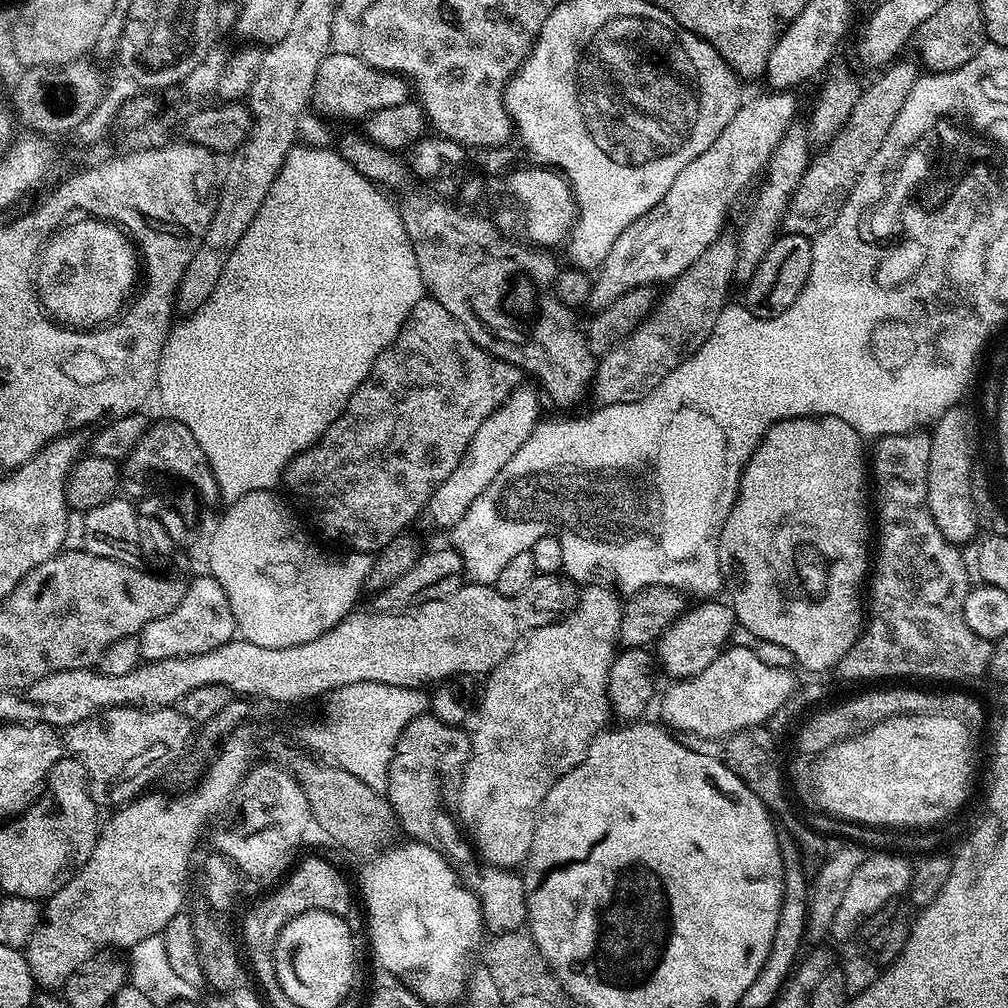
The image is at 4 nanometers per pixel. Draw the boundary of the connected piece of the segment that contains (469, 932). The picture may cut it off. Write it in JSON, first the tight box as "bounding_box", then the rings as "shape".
{"bounding_box":[360,838,483,1006],"shape":[[[415,838],[407,841],[401,848],[389,846],[375,857],[376,860],[364,872],[364,881],[360,884],[360,892],[364,895],[364,904],[368,907],[368,940],[372,943],[372,956],[389,972],[392,976],[397,976],[399,983],[408,988],[426,1006],[432,1004],[456,1004],[460,999],[463,1001],[466,996],[466,989],[470,984],[470,973],[474,968],[474,958],[472,956],[472,944],[476,944],[476,936],[480,936],[480,920],[483,916],[480,900],[475,893],[462,882],[457,875],[455,867],[436,848],[431,848],[431,843],[421,842]]]}

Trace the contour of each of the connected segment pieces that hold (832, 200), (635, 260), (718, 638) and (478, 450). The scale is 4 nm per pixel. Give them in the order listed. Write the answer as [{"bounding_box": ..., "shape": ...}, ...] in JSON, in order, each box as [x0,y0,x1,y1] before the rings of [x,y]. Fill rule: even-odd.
[{"bounding_box":[783,59,922,238],"shape":[[[904,59],[893,60],[869,88],[867,85],[861,91],[846,126],[842,126],[839,134],[811,157],[811,163],[802,174],[784,216],[783,227],[787,231],[801,232],[803,236],[811,238],[826,226],[830,226],[834,218],[838,218],[862,170],[866,170],[870,158],[878,154],[878,146],[882,146],[898,110],[902,110],[902,102],[906,102],[910,90],[914,90],[914,82],[922,75],[915,59]]]},{"bounding_box":[589,90,797,310],"shape":[[[772,90],[767,94],[754,97],[749,104],[741,103],[726,130],[674,178],[663,198],[618,234],[618,242],[610,246],[610,254],[595,273],[589,309],[606,310],[632,288],[655,285],[655,280],[675,280],[725,231],[728,211],[752,183],[764,176],[775,148],[794,124],[797,93]]]},{"bounding_box":[658,599,738,678],"shape":[[[705,599],[708,600],[705,604],[693,603],[659,638],[658,660],[672,678],[693,676],[706,670],[706,666],[710,666],[710,662],[714,662],[714,658],[729,647],[732,627],[735,629],[738,624],[736,614],[731,603],[719,604],[714,599]]]},{"bounding_box":[426,386,541,530],"shape":[[[527,386],[513,390],[507,400],[499,404],[484,419],[482,426],[478,426],[478,434],[470,438],[470,446],[458,462],[458,466],[454,466],[450,478],[446,478],[446,482],[438,485],[429,498],[426,516],[429,516],[438,527],[452,530],[462,518],[462,514],[470,510],[470,502],[474,502],[474,498],[478,498],[478,494],[482,494],[482,490],[486,490],[486,486],[494,482],[498,470],[502,470],[502,466],[506,466],[506,462],[510,462],[510,458],[518,454],[526,438],[530,438],[530,434],[541,420],[539,394]]]}]

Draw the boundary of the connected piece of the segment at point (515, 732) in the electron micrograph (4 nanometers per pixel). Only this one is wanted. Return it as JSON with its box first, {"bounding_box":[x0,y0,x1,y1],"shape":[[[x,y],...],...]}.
{"bounding_box":[458,584,623,869],"shape":[[[596,584],[593,588],[588,588],[579,593],[578,603],[571,612],[555,620],[552,624],[547,624],[534,632],[528,633],[526,639],[503,660],[499,666],[487,673],[488,685],[484,688],[484,701],[480,704],[480,721],[476,724],[476,733],[473,731],[470,736],[470,751],[468,753],[468,764],[464,768],[464,781],[458,787],[460,793],[460,816],[464,819],[466,827],[472,831],[470,836],[474,843],[475,851],[479,859],[485,865],[492,865],[498,868],[515,869],[520,866],[524,859],[528,858],[527,851],[529,845],[534,842],[536,833],[536,821],[540,808],[544,804],[544,799],[548,791],[554,786],[554,782],[565,776],[575,764],[583,760],[588,752],[590,742],[609,723],[610,705],[608,703],[608,671],[612,661],[618,655],[618,641],[620,640],[620,619],[623,618],[622,600],[615,596],[608,588]]]}

